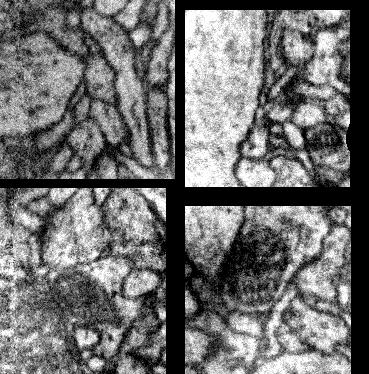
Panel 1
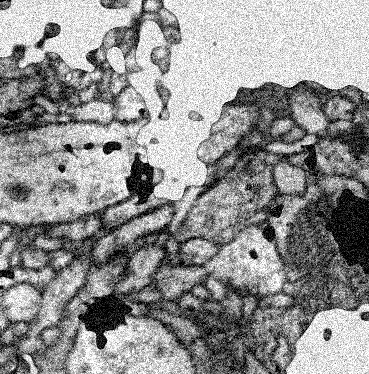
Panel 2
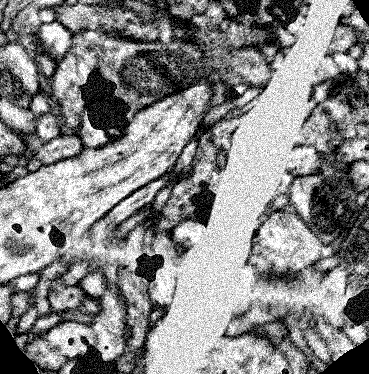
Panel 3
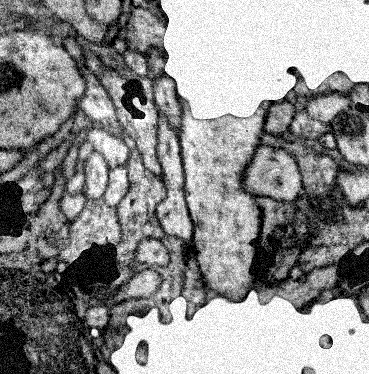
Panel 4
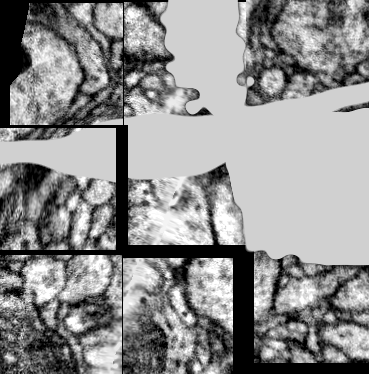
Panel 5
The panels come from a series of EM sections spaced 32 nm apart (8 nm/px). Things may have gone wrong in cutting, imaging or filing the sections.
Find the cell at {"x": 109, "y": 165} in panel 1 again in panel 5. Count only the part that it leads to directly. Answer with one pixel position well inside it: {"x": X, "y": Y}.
{"x": 101, "y": 217}

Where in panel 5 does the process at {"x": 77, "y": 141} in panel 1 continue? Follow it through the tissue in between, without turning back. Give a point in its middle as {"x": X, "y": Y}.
{"x": 80, "y": 228}

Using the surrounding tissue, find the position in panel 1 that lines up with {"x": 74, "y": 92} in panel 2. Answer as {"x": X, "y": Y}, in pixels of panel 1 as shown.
{"x": 284, "y": 118}

